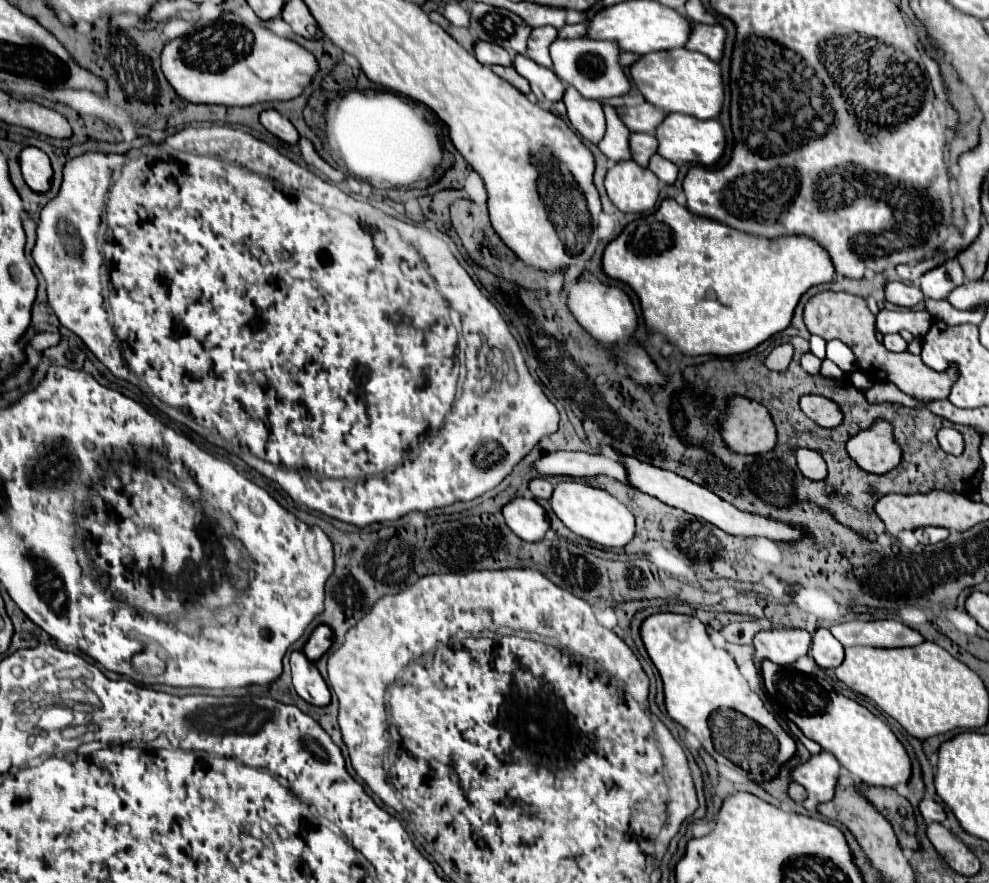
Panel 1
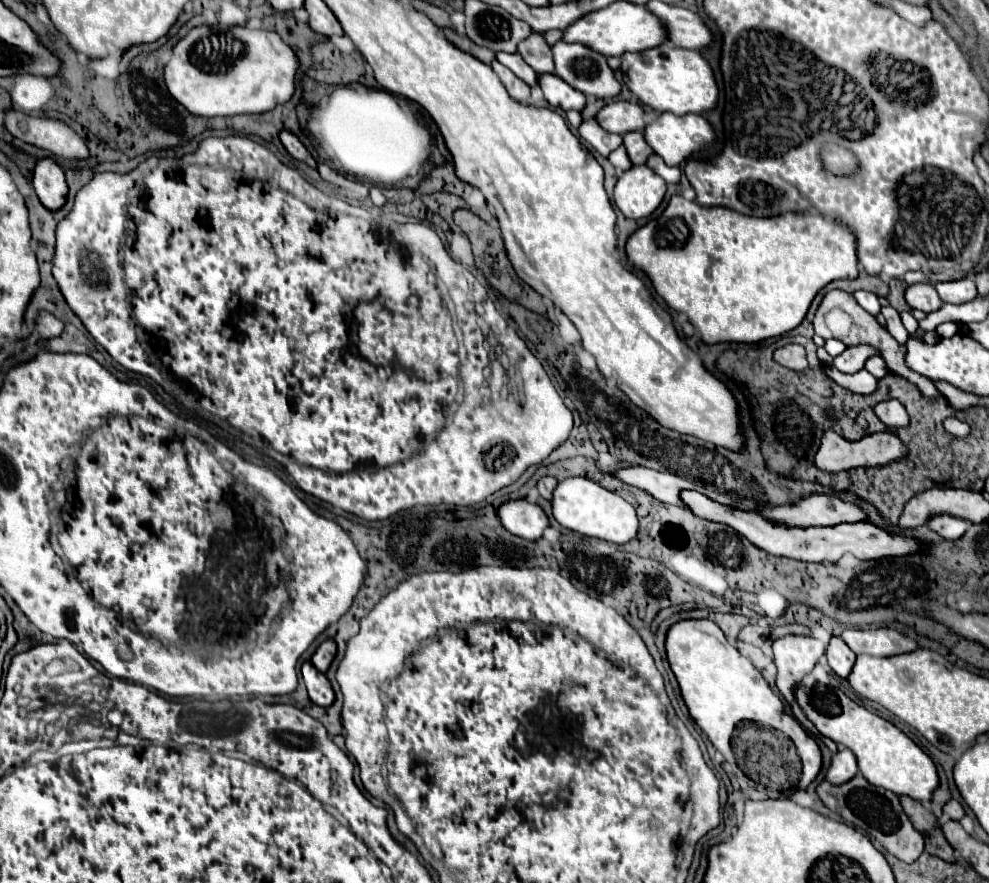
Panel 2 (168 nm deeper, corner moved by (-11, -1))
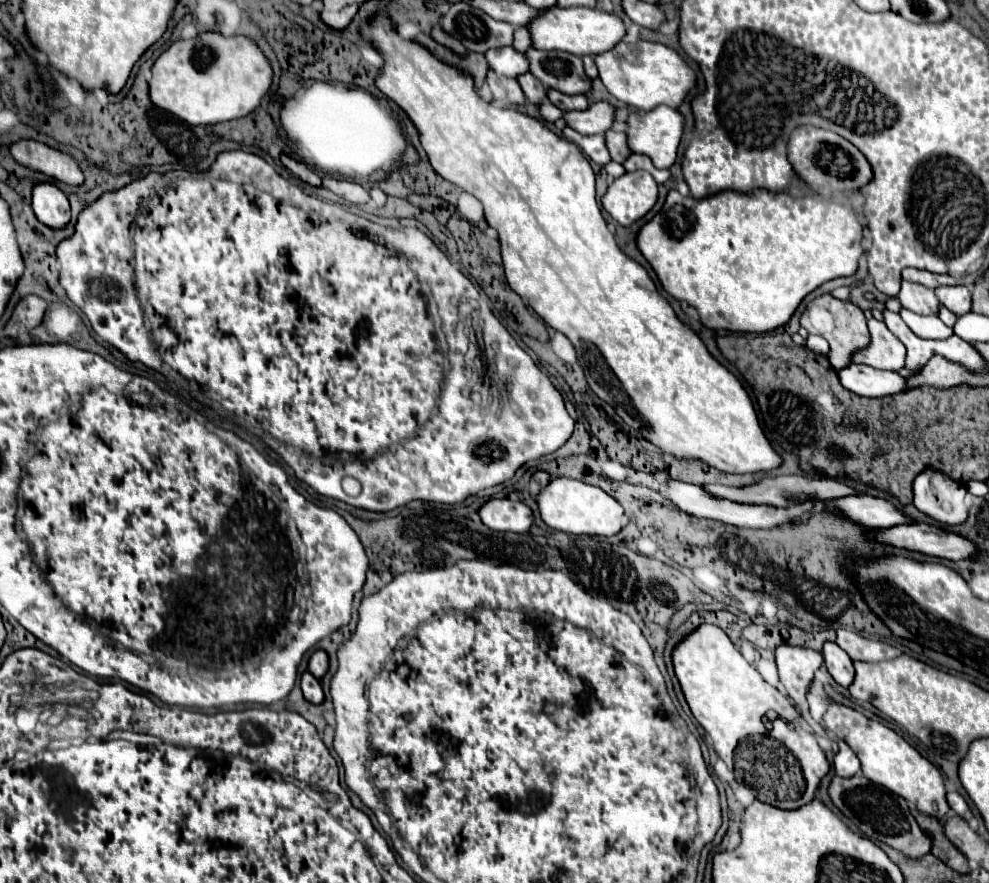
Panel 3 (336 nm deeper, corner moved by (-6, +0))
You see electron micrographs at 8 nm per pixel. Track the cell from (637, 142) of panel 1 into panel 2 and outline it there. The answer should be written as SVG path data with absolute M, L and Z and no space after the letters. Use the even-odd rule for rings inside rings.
M627 132L623 136L623 144L627 148L627 154L633 164L645 164L647 158L653 154L651 146L647 146L643 132Z

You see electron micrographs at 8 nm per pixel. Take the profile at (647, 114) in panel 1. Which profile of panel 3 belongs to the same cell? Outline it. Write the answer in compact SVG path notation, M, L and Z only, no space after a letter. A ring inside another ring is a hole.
M592 103L584 111L568 111L562 115L566 125L582 135L604 135L614 123L614 109L604 103Z

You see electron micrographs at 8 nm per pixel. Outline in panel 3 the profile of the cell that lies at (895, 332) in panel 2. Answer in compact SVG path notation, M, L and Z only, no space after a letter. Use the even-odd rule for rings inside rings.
M870 319L868 329L872 335L872 343L854 355L854 363L864 363L888 371L900 371L904 367L906 347L888 331L888 327L882 321Z

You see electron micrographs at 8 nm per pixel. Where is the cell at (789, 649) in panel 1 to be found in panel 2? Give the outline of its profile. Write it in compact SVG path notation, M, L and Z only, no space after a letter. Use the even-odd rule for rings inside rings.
M783 636L773 642L773 652L777 666L777 688L789 704L795 704L791 688L813 670L825 652L825 644L811 636Z

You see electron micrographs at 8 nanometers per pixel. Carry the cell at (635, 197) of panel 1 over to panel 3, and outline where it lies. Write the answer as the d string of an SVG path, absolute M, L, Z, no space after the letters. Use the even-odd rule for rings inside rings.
M646 171L624 173L614 179L602 197L602 207L620 225L628 227L642 219L658 199L658 185Z

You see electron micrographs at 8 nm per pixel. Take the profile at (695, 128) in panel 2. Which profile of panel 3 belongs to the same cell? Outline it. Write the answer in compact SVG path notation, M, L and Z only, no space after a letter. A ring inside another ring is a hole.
M660 105L658 109L652 109L648 113L644 111L630 113L626 123L628 123L628 129L626 129L628 149L632 149L632 153L650 157L656 169L670 169L670 165L676 161L676 149L678 149L678 141L684 129L682 115L676 109L666 109L666 105Z

